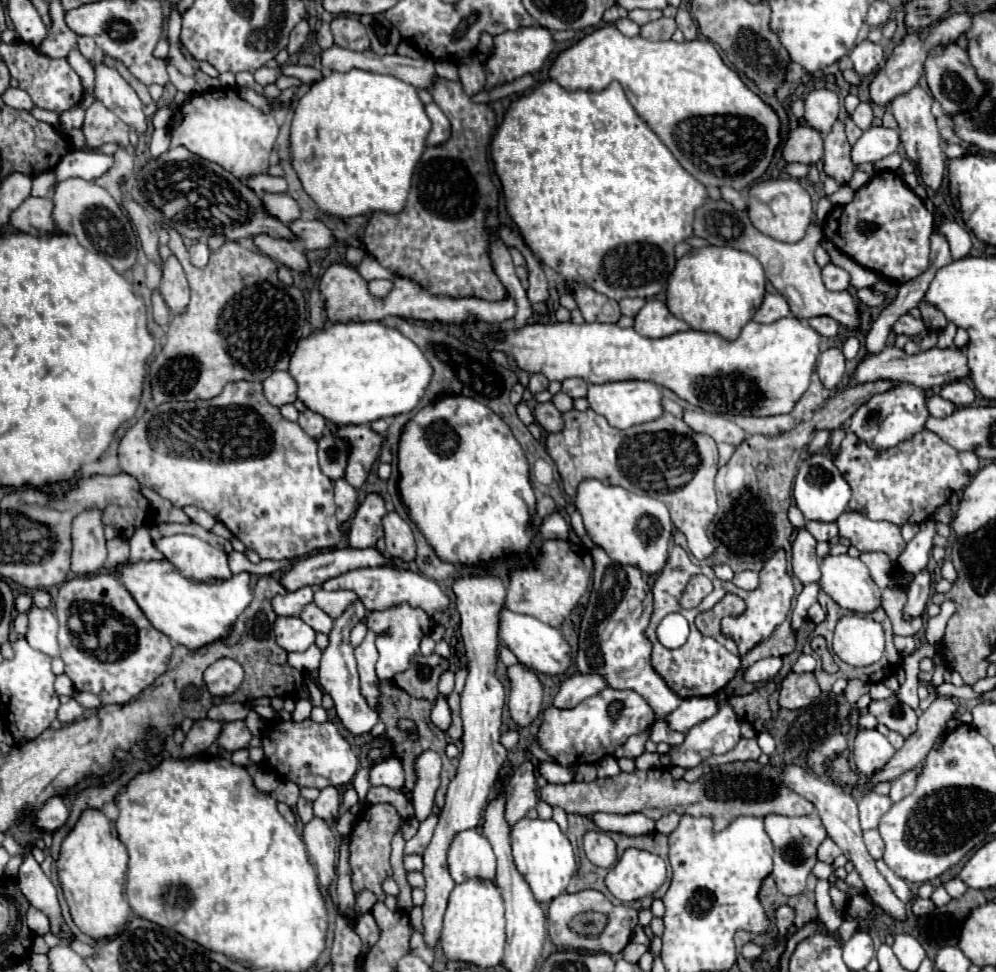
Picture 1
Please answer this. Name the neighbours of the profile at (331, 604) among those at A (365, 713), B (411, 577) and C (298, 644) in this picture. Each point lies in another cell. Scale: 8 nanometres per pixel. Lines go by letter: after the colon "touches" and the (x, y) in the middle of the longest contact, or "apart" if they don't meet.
A: touches (345, 608)
B: touches (341, 589)
C: apart

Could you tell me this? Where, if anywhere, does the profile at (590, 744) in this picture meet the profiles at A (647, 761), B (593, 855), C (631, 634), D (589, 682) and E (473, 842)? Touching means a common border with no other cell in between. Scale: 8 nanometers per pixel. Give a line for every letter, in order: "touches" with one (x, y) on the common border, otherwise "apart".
A: apart
B: apart
C: touches (639, 695)
D: touches (579, 702)
E: apart

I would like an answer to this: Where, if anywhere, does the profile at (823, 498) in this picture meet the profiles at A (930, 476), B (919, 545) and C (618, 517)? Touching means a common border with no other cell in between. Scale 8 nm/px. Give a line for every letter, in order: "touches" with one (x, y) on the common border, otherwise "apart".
A: touches (845, 481)
B: apart
C: apart

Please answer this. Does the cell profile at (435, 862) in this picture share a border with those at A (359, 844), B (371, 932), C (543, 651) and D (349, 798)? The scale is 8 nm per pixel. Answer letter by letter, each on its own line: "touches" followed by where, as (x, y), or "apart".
A: apart
B: apart
C: touches (500, 625)
D: apart

